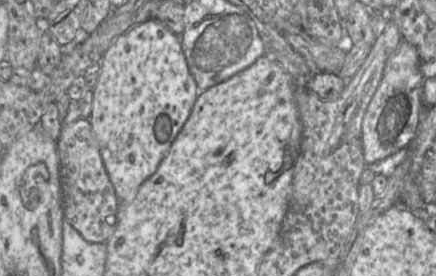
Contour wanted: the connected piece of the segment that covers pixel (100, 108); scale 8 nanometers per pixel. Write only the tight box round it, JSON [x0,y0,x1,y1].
[89,19,198,208]

